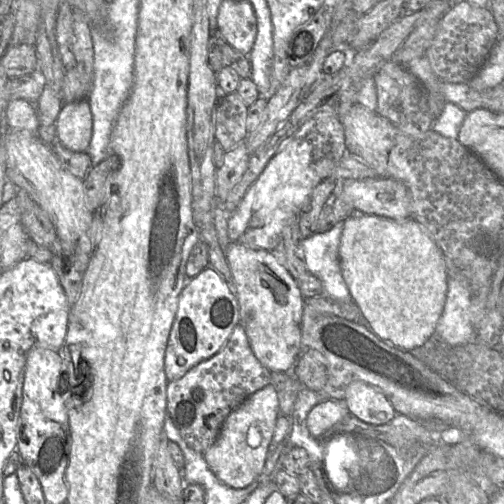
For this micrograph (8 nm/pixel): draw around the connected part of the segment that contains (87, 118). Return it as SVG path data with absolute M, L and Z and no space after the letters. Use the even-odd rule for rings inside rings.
M87 99L63 103L55 128L65 148L86 152L92 137L92 115Z

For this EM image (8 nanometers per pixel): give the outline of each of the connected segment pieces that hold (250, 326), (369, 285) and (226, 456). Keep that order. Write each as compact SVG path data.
M230 242L226 248L226 259L235 283L240 324L245 329L254 355L271 372L291 371L299 355L304 306L304 297L296 280L268 250Z
M354 213L344 220L339 244L339 261L352 301L358 306L377 336L404 350L423 345L435 331L443 312L448 289L448 263L442 251L414 218L391 219Z
M272 383L250 395L228 415L217 439L204 453L205 461L220 481L241 489L261 477L279 416L278 394Z

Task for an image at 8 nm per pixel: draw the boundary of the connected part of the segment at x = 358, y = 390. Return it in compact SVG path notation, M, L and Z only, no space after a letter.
M353 381L347 386L344 401L352 415L374 425L388 423L396 415L388 398L363 381Z

